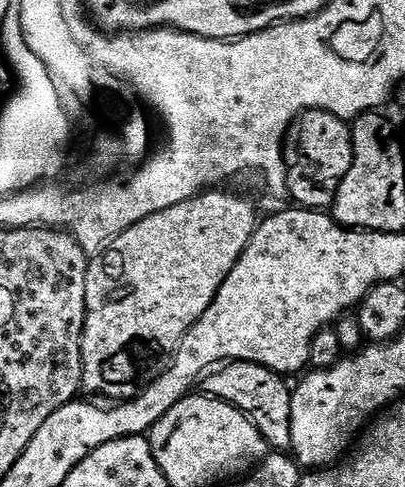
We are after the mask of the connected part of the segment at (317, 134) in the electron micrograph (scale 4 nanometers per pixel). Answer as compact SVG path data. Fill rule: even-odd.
M308 110L298 123L299 159L287 172L287 194L292 203L309 210L327 212L334 207L335 193L355 159L351 126L324 110ZM303 122L303 123L302 123Z

